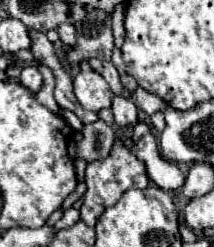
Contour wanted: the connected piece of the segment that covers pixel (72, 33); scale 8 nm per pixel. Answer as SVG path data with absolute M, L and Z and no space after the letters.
M62 23L62 25L58 27L58 35L60 35L60 41L62 41L66 47L72 47L74 41L76 41L76 29L74 29L74 25L70 25L70 23Z

